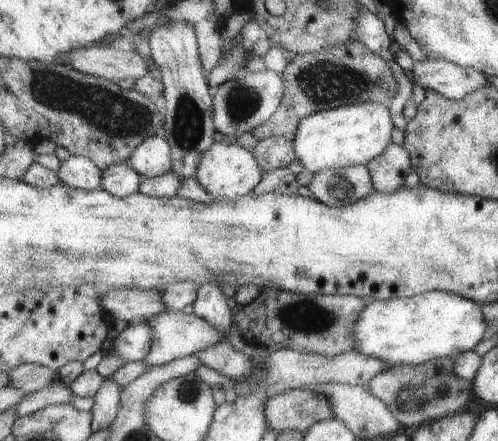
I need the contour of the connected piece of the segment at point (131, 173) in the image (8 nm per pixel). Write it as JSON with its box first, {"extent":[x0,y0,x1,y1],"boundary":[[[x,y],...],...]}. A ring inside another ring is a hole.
{"extent":[103,161,146,197],"boundary":[[[126,161],[103,171],[103,188],[116,196],[127,197],[139,192],[140,183],[145,180],[146,177],[137,173]]]}

